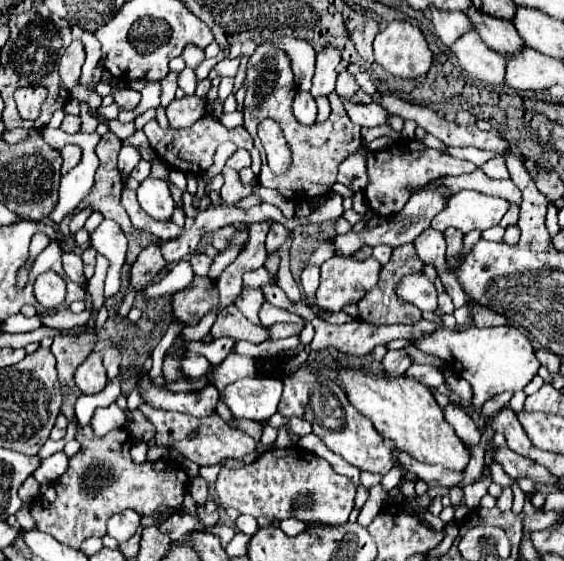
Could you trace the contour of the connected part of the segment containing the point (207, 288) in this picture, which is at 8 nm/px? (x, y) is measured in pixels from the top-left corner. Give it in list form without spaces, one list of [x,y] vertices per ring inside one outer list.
[[[195,276],[193,282],[173,294],[171,298],[171,310],[175,322],[181,322],[185,326],[197,324],[207,312],[213,312],[219,308],[219,290],[213,280]]]

